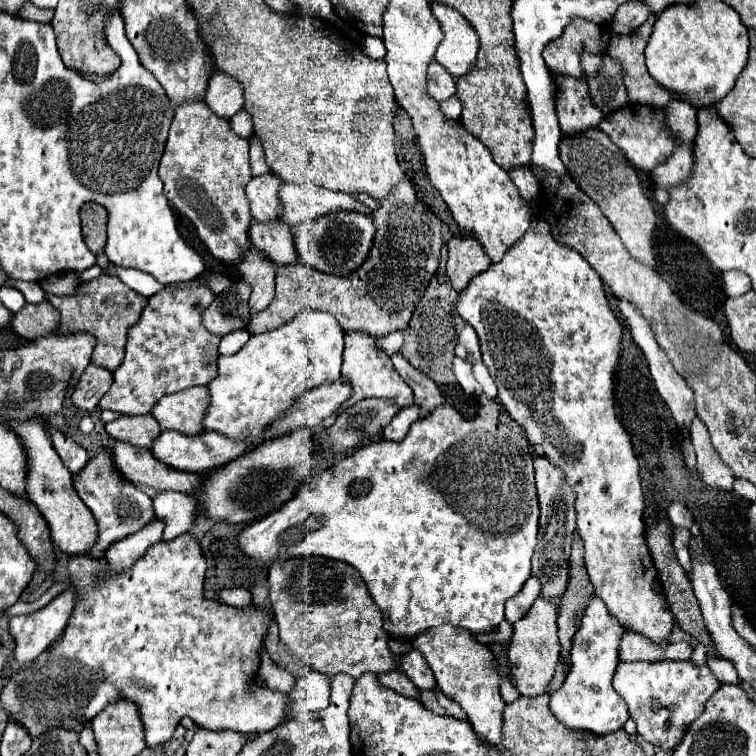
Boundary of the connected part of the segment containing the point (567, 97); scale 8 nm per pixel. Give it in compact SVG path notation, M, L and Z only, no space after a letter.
M560 77L558 87L560 91L556 97L556 115L562 135L576 135L590 127L598 127L602 113L592 105L586 81Z

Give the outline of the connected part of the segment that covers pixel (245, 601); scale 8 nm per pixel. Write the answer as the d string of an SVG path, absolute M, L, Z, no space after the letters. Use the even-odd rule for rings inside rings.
M242 587L222 589L222 591L218 591L218 599L224 601L224 603L228 603L228 605L234 605L234 607L244 607L244 605L250 605L252 603L250 591L242 589Z

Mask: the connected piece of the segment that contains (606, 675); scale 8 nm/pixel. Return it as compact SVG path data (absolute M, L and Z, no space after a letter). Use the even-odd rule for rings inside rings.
M592 597L572 643L572 667L564 685L550 695L552 713L570 729L586 729L594 735L608 735L624 727L628 707L612 687L612 675L618 665L618 643L626 629L608 613L602 599Z

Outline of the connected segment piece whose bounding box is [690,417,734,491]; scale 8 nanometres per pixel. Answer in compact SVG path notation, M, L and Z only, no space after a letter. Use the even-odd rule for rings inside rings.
M698 417L692 421L690 437L692 437L696 457L698 457L698 473L702 475L704 483L722 491L732 491L734 475L730 467L726 467L722 459L718 457L718 453L714 451L708 429Z

